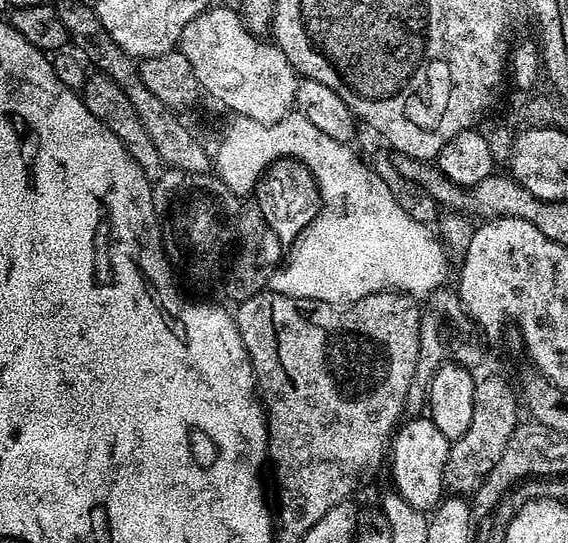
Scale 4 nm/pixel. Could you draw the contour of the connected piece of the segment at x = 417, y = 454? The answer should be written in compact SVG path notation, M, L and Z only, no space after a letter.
M428 418L408 420L395 431L392 437L388 468L394 471L395 485L393 484L393 487L398 495L403 496L412 506L423 510L433 510L444 499L444 477L451 441L446 440L444 434L440 434L440 430L436 430L436 426Z

